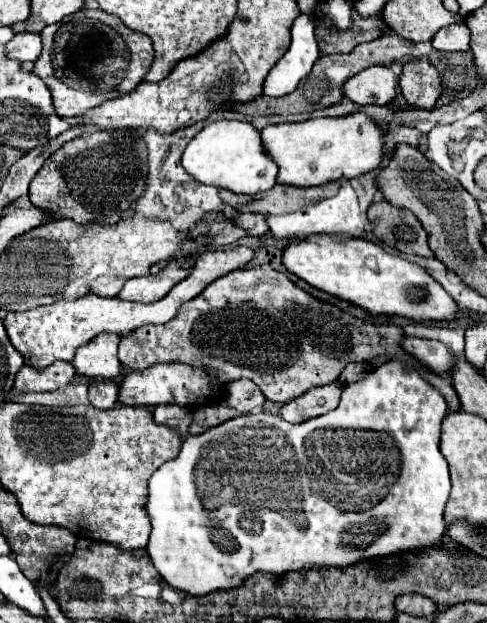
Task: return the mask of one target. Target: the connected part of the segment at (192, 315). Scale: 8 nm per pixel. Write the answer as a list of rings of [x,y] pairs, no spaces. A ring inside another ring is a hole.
[[[264,264],[256,268],[238,268],[214,280],[202,294],[186,302],[168,324],[148,324],[134,330],[128,338],[120,340],[118,360],[134,372],[154,364],[182,362],[204,368],[212,384],[222,386],[232,380],[248,378],[268,400],[286,404],[310,388],[338,380],[346,364],[368,362],[386,354],[392,360],[402,358],[414,364],[446,398],[448,410],[458,412],[460,402],[450,380],[428,372],[410,358],[400,346],[402,336],[404,332],[400,326],[358,320],[342,308],[310,296],[282,272]]]

